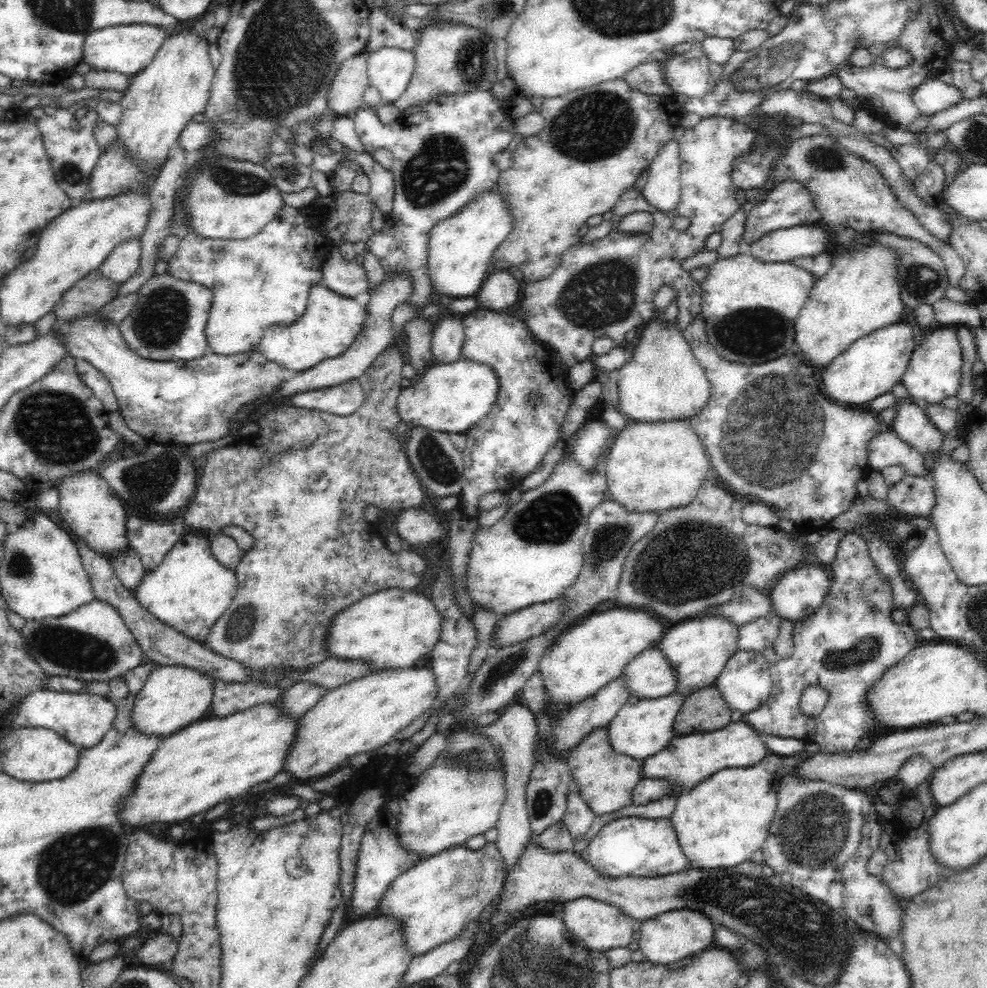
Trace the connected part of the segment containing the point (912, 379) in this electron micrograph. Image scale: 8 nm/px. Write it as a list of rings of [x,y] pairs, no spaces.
[[[956,327],[932,328],[918,333],[916,346],[901,382],[909,397],[922,398],[929,403],[941,403],[944,398],[958,394],[962,380],[962,350],[956,337]]]

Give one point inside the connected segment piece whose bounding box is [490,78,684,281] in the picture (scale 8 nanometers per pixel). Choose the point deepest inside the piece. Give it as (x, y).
(595, 142)

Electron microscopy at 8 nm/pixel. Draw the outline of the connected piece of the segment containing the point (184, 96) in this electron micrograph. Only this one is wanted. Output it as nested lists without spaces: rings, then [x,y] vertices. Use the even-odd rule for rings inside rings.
[[[192,25],[186,28],[184,26],[184,30],[179,28],[174,31],[170,31],[169,35],[164,39],[162,46],[155,52],[154,58],[146,65],[146,68],[143,68],[141,72],[138,72],[136,75],[131,77],[131,84],[128,86],[128,89],[124,92],[122,96],[122,100],[120,100],[120,105],[123,109],[123,116],[121,117],[120,122],[116,125],[116,130],[118,131],[118,141],[121,142],[123,146],[125,146],[125,150],[129,152],[128,155],[132,157],[132,163],[134,165],[138,165],[140,169],[142,169],[142,178],[140,180],[136,180],[136,182],[132,182],[128,188],[124,188],[122,192],[126,191],[144,191],[144,193],[148,193],[153,185],[154,179],[159,175],[161,168],[164,164],[164,161],[172,154],[173,147],[176,144],[176,140],[180,138],[180,132],[183,131],[184,125],[187,122],[192,121],[192,118],[196,114],[201,114],[206,110],[206,104],[208,104],[211,85],[213,82],[214,74],[216,73],[216,69],[212,67],[212,63],[210,62],[210,54],[208,53],[209,42],[206,39],[206,35],[202,37],[202,35],[198,35],[194,29],[192,29]]]

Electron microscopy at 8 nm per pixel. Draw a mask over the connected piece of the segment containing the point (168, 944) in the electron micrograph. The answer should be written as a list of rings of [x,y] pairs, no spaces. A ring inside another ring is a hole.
[[[160,933],[141,944],[136,952],[138,964],[159,967],[162,963],[173,960],[178,950],[178,942],[166,933]]]

